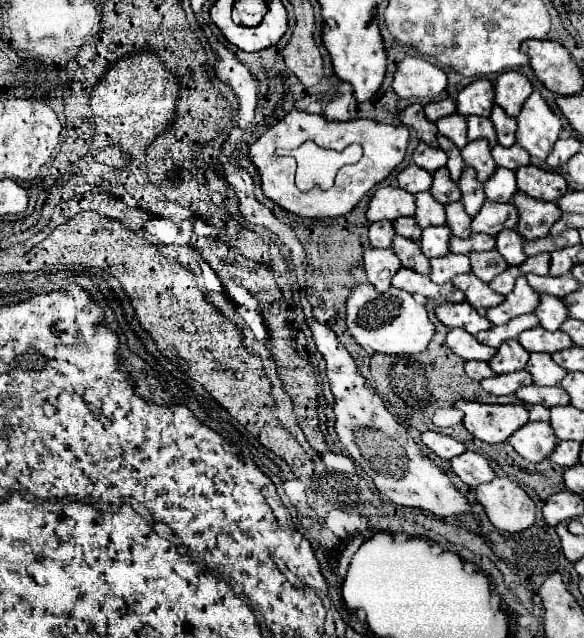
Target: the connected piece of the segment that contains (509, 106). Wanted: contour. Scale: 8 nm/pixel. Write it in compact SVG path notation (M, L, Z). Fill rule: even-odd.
M514 70L504 72L504 74L496 80L494 88L496 88L496 98L494 98L494 102L496 102L498 106L502 106L502 108L506 110L506 114L510 114L512 118L516 118L516 116L520 114L520 110L522 110L522 106L524 106L524 100L526 100L526 98L532 94L532 90L534 90L534 86L530 84L530 80L528 80L524 74L514 72Z

